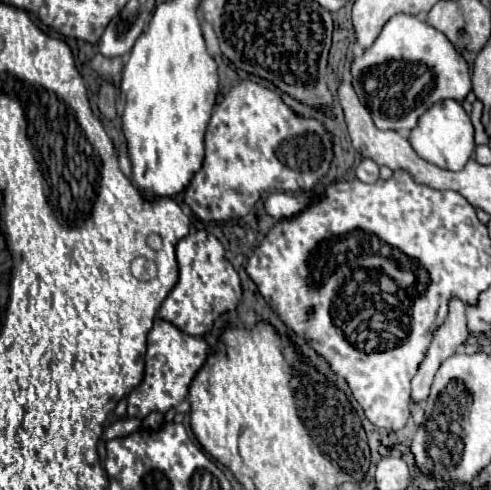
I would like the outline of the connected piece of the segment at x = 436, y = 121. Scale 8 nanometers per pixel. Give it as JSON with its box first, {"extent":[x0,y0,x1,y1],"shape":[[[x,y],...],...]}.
{"extent":[409,98,475,170],"shape":[[[449,98],[445,102],[437,102],[437,106],[431,106],[421,116],[421,122],[417,122],[417,126],[411,130],[409,144],[423,160],[445,170],[461,170],[471,158],[475,148],[471,118],[457,100]]]}

